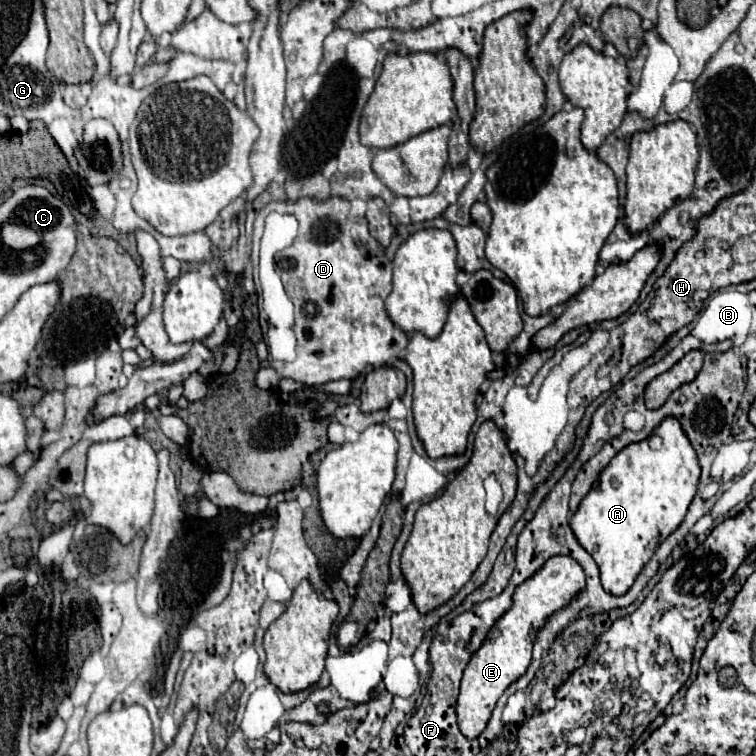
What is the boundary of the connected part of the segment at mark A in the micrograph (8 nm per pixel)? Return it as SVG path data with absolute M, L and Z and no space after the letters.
M674 417L664 419L654 429L650 439L624 447L610 461L610 465L600 473L600 479L592 485L590 493L582 499L578 511L570 517L570 527L578 543L592 555L600 569L600 581L604 591L608 591L610 595L624 595L632 587L646 563L646 555L652 555L648 553L648 543L662 543L670 533L680 527L686 517L688 505L696 495L699 479L700 465L696 453Z

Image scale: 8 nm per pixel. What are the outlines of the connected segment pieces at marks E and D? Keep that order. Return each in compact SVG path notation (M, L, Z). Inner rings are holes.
M550 557L534 577L526 579L522 585L516 587L512 609L504 613L500 621L490 629L488 639L472 655L464 671L456 703L462 735L466 735L468 739L476 739L486 729L502 693L526 673L532 661L532 647L536 635L540 633L540 627L544 627L544 623L556 611L560 611L560 607L566 607L576 595L580 595L580 591L584 591L584 583L586 575L572 557Z
M332 197L324 203L316 203L314 199L300 199L298 203L270 203L260 211L254 223L254 243L260 241L264 219L272 211L294 215L300 223L300 229L298 239L292 243L292 247L286 249L286 273L282 273L286 295L296 307L298 357L296 361L280 361L272 359L269 351L270 365L282 377L314 387L338 379L356 379L366 367L384 367L397 359L399 353L406 347L406 333L394 327L394 323L388 319L384 311L384 301L392 291L392 263L384 255L384 249L378 245L378 241L370 237L368 221L350 215L350 201L342 197Z

